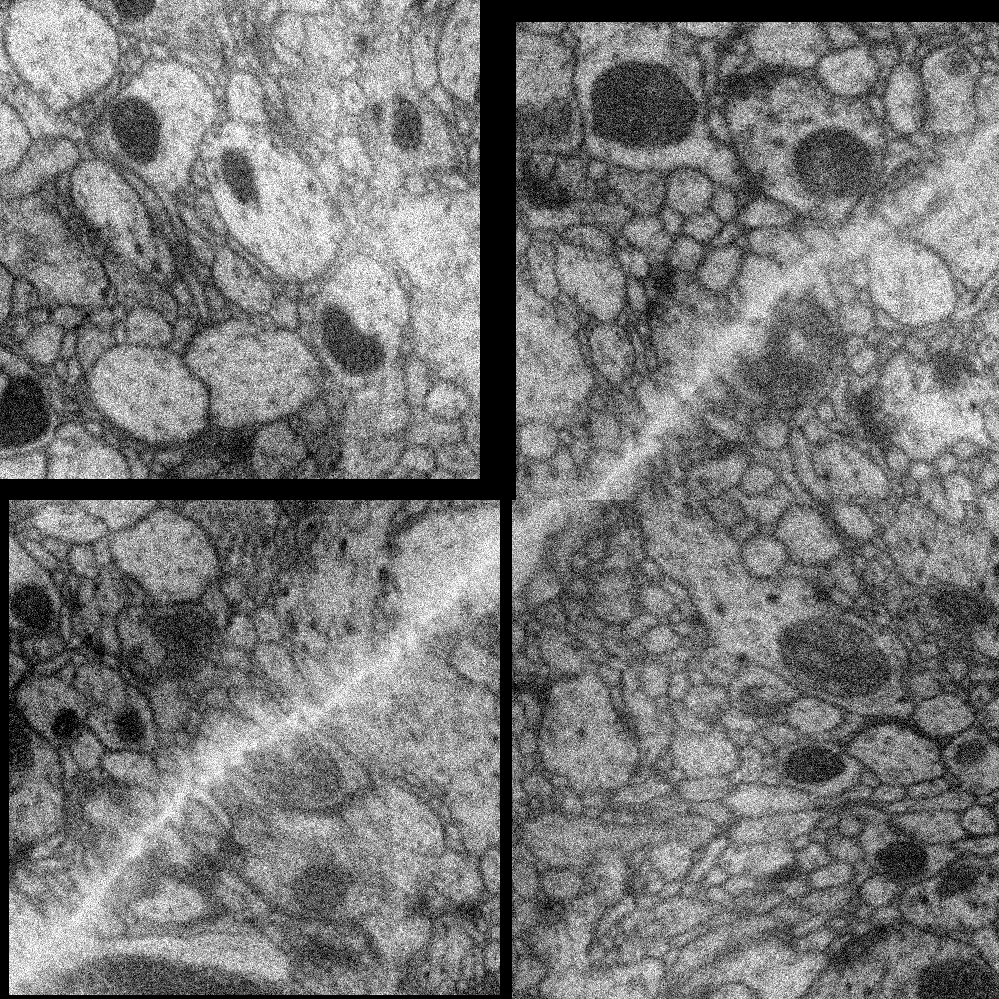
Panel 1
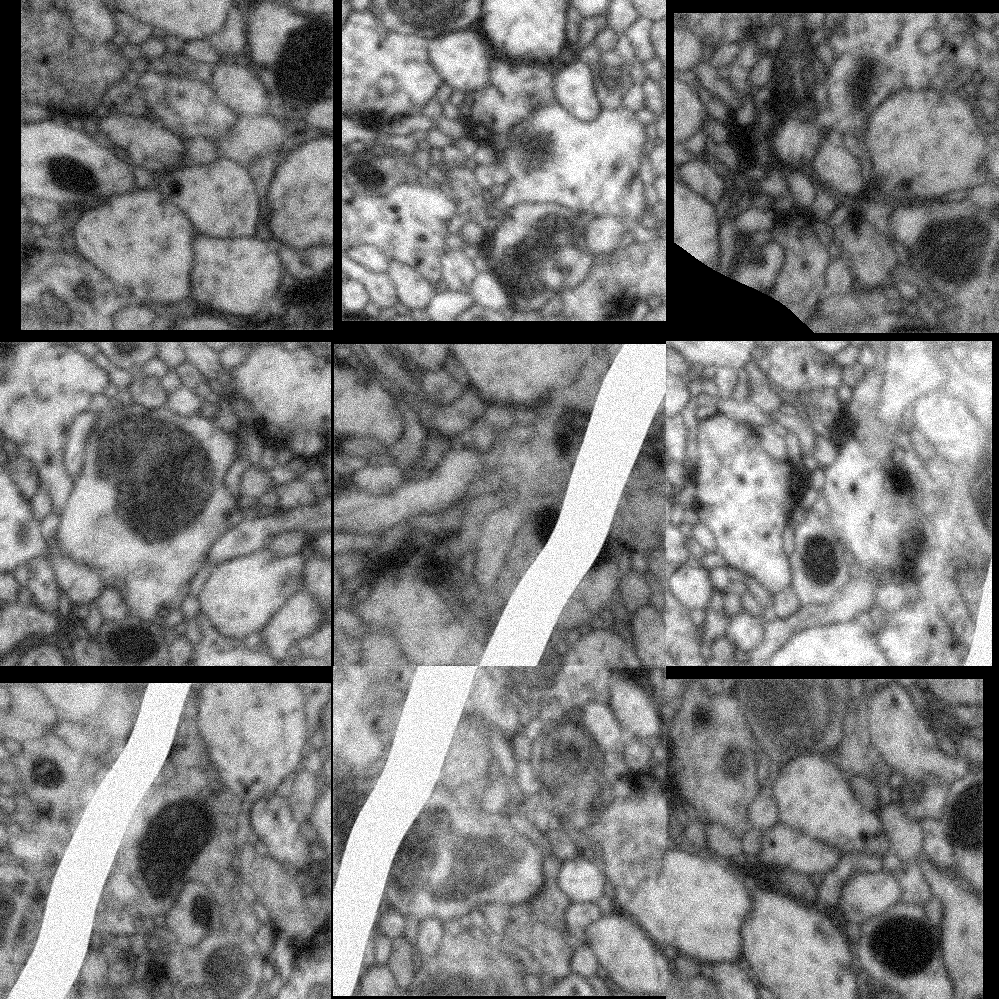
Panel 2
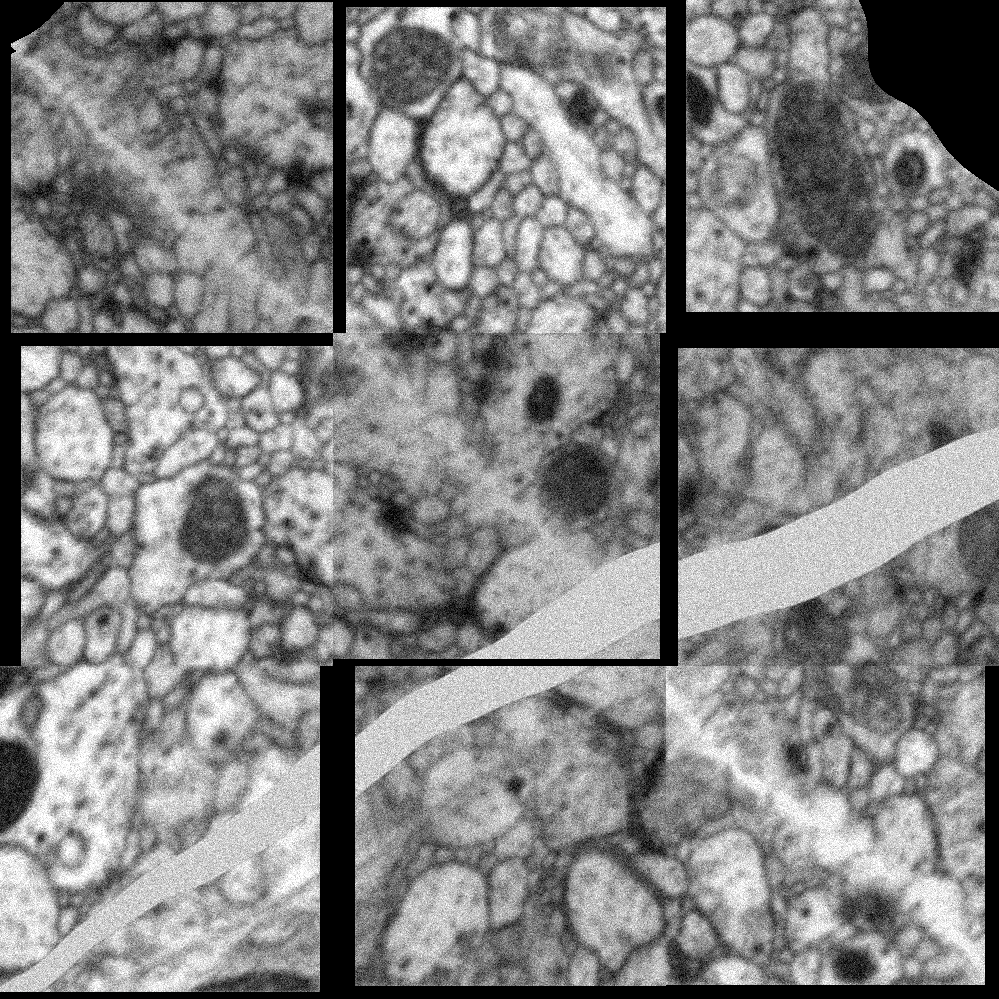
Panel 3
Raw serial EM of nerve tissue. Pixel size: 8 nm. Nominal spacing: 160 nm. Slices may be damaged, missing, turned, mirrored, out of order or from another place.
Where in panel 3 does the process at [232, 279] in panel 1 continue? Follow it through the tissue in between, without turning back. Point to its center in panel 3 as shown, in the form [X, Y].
[508, 891]

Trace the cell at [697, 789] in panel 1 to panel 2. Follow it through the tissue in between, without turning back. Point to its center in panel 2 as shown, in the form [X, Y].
[655, 4]

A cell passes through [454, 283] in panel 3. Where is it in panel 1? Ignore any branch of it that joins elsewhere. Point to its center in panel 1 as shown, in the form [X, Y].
[815, 716]

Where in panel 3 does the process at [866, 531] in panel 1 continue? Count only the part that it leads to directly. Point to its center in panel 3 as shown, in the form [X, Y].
[287, 393]

